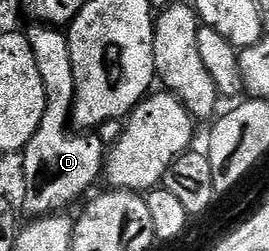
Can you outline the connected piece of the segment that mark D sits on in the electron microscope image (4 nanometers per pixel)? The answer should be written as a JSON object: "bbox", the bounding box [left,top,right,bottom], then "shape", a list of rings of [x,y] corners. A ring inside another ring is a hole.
{"bbox":[22,26,106,218],"shape":[[[51,26],[32,27],[36,28],[27,29],[26,35],[30,50],[34,50],[34,62],[38,62],[42,86],[46,86],[46,110],[42,122],[38,122],[38,130],[34,130],[34,138],[30,138],[22,153],[26,178],[26,198],[22,208],[29,212],[29,217],[39,218],[68,210],[96,179],[101,179],[106,163],[106,145],[96,134],[68,132],[76,83],[67,35]]]}

